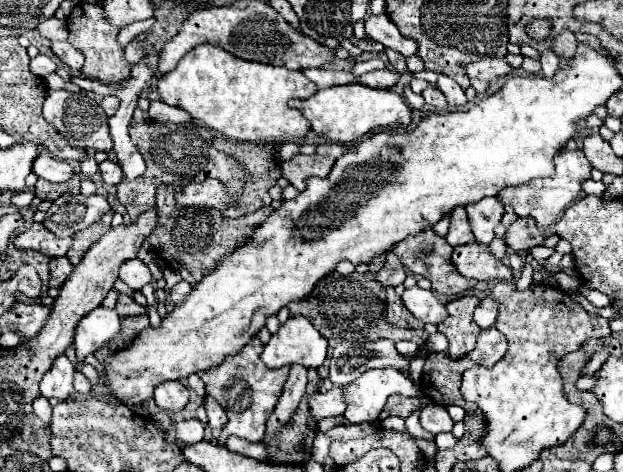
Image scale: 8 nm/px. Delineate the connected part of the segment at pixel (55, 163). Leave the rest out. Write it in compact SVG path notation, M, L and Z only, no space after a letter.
M40 154L32 162L32 172L46 182L66 182L74 176L74 166L64 160L56 160L50 154Z

